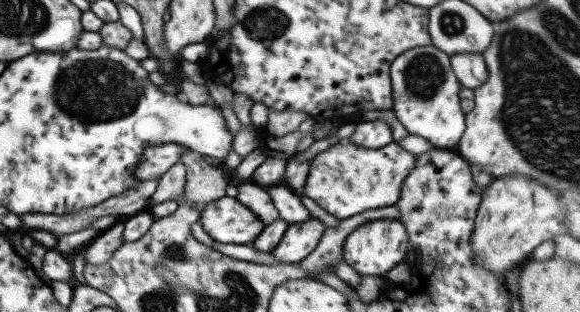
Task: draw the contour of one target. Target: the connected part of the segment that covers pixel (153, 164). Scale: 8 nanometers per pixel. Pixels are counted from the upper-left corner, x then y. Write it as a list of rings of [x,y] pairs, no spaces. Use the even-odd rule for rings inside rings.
[[[159,143],[145,147],[142,152],[142,158],[133,176],[139,181],[160,179],[160,177],[169,171],[172,165],[181,162],[181,155],[185,153],[185,146],[176,143]]]

